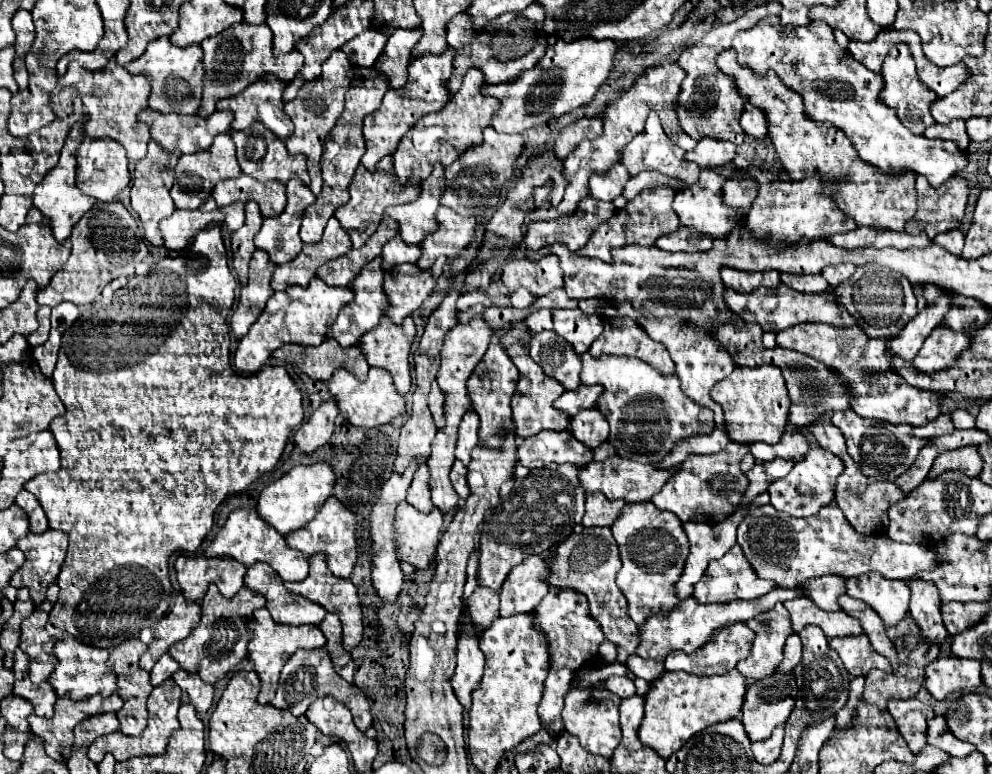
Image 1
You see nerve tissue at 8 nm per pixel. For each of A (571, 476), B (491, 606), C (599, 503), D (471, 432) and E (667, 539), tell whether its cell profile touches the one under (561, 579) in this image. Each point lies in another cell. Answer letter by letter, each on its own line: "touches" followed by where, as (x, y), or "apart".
A: touches (566, 539)
B: apart
C: touches (595, 526)
D: apart
E: touches (617, 574)

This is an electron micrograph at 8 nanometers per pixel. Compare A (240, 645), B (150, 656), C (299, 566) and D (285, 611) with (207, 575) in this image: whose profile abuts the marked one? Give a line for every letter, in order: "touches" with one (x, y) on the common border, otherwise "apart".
A: touches (219, 591)
B: touches (192, 601)
C: touches (227, 557)
D: touches (243, 577)

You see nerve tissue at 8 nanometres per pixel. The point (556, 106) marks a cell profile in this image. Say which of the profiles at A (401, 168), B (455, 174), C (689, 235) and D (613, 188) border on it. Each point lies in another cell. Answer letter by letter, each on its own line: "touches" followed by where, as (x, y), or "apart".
A: touches (494, 98)
B: touches (503, 132)
C: apart
D: apart

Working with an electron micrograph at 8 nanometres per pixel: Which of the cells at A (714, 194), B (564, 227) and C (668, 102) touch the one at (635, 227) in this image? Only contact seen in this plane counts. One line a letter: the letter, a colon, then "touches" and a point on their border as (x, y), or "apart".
A: touches (673, 209)
B: touches (596, 227)
C: apart

